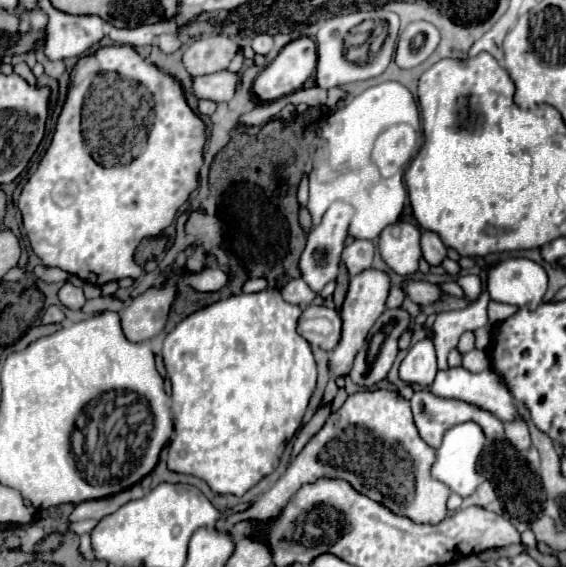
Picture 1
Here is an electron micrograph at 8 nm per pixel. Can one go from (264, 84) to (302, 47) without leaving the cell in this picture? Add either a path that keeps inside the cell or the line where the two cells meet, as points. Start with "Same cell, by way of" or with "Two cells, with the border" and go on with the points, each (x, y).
Same cell, by way of (284, 61)

